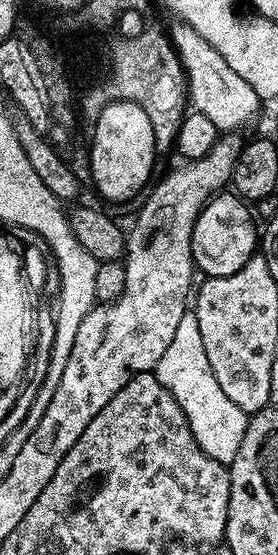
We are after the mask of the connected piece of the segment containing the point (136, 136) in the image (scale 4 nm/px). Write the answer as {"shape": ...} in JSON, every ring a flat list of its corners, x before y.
{"shape":[[130,100,109,101,98,117,90,147,90,167,95,190,100,191,108,200,132,200,136,195,139,197,153,179,152,167,156,159,158,153,154,128,146,111]]}

